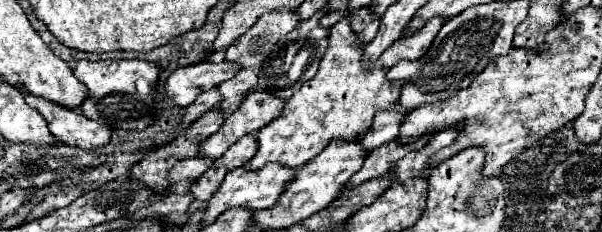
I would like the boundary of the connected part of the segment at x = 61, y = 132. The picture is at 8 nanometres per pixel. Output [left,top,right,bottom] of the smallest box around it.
[20,88,110,150]

